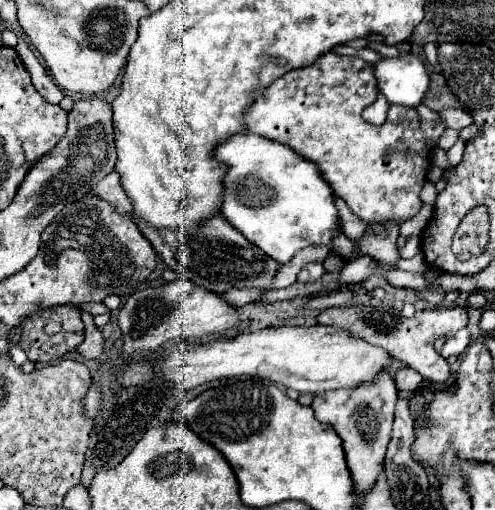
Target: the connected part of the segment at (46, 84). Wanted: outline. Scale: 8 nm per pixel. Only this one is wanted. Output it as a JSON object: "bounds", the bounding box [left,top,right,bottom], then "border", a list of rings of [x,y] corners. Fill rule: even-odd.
{"bounds":[16,38,64,104],"border":[[[20,38],[18,46],[16,46],[16,52],[24,64],[24,68],[28,70],[30,78],[32,78],[32,84],[34,88],[38,90],[38,94],[50,102],[50,104],[60,104],[60,100],[64,98],[64,94],[60,92],[60,88],[54,84],[54,80],[46,74],[46,70],[42,68],[42,64],[38,62],[38,58],[32,54],[32,50],[26,46],[26,42]]]}

